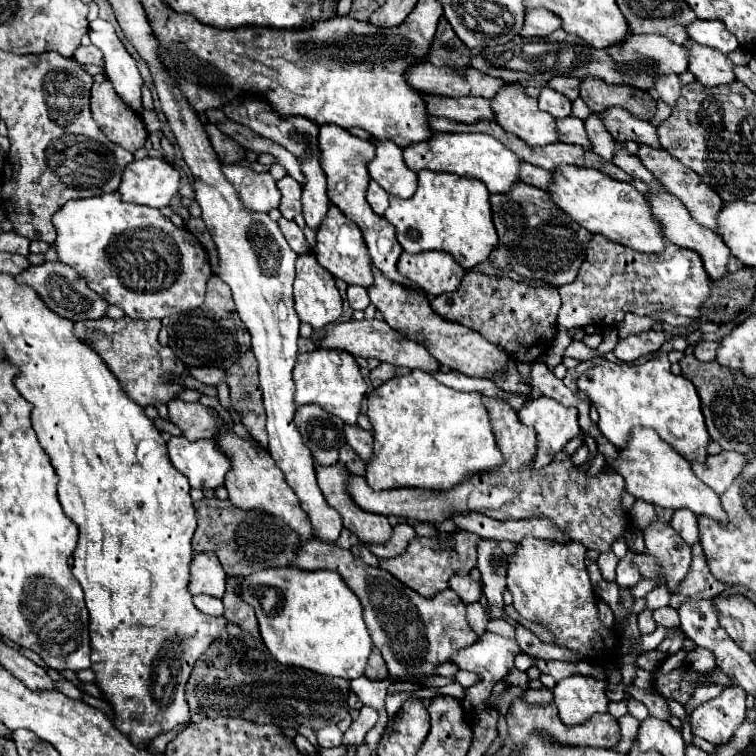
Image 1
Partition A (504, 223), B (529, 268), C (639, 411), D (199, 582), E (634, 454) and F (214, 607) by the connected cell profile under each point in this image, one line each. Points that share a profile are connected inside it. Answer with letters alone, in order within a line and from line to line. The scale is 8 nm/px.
A B
C
D
E
F

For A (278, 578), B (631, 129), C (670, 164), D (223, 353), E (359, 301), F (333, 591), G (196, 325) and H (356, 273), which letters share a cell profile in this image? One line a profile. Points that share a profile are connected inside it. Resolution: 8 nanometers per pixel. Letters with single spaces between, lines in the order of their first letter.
A F
B
C
D G
E
H

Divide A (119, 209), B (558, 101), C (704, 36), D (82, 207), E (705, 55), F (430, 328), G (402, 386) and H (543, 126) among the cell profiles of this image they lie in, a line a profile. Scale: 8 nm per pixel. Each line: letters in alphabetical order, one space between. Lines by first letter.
A D
B
C
E
F
G
H

